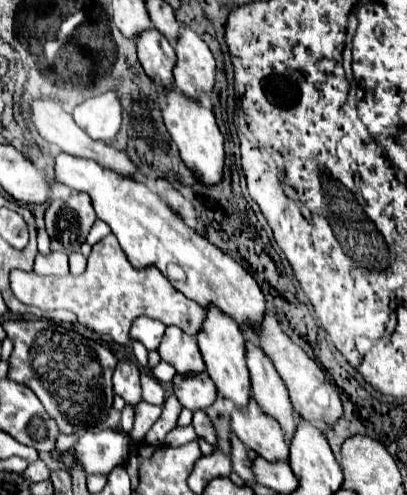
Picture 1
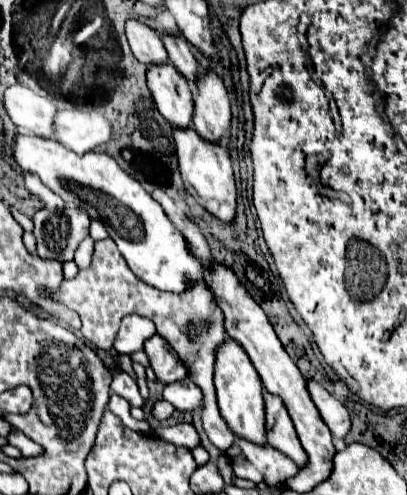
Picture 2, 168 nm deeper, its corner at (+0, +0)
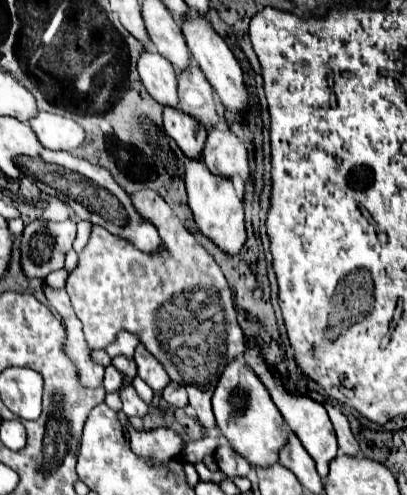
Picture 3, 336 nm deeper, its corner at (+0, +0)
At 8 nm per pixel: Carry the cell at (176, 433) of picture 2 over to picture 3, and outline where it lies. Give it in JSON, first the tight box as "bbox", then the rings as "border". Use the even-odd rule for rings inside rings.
{"bbox":[118,410,183,461],"border":[[[121,410],[118,413],[121,424],[129,429],[131,435],[131,449],[139,457],[153,457],[153,461],[169,461],[183,451],[183,439],[179,433],[167,427],[157,427],[151,431],[137,431],[133,429],[128,417]]]}

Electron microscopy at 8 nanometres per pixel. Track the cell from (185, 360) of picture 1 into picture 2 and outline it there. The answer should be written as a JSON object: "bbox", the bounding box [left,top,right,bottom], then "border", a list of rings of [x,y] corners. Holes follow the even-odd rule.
{"bbox":[145,335,187,383],"border":[[[153,335],[151,339],[145,341],[145,353],[149,357],[151,369],[155,371],[155,377],[161,383],[173,383],[173,381],[181,381],[187,377],[187,369],[183,367],[183,363],[177,359],[177,355],[169,349],[167,341],[163,341],[163,337]]]}

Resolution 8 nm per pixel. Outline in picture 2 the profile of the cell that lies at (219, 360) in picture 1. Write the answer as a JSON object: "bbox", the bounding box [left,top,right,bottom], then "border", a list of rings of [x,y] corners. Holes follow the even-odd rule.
{"bbox":[215,339,267,445],"border":[[[227,339],[217,349],[215,361],[215,389],[217,389],[217,405],[221,417],[225,417],[227,427],[241,439],[247,439],[255,445],[267,445],[265,437],[265,401],[263,401],[263,385],[249,361],[247,353],[233,339]]]}

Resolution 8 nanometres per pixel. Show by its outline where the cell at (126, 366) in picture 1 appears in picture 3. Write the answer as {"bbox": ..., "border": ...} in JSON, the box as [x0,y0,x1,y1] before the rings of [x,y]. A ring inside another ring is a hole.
{"bbox":[119,385,147,417],"border":[[[127,385],[127,387],[123,387],[121,391],[119,391],[119,395],[121,395],[121,401],[123,401],[123,411],[125,411],[125,415],[137,415],[137,417],[143,417],[145,413],[147,413],[147,403],[143,403],[141,401],[141,397],[137,395],[137,391],[135,391],[135,387],[133,385]]]}

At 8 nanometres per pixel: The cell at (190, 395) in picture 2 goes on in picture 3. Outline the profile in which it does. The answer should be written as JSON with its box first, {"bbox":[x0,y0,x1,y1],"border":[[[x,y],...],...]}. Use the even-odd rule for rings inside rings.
{"bbox":[163,383,189,407],"border":[[[169,383],[165,389],[163,389],[163,399],[171,405],[171,407],[185,407],[189,401],[187,401],[187,393],[185,393],[185,387],[179,385],[179,383]]]}

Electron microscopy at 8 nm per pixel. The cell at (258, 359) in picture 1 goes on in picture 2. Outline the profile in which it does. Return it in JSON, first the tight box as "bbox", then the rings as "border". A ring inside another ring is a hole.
{"bbox":[265,391,307,469],"border":[[[265,391],[267,439],[269,439],[271,447],[275,447],[277,451],[287,455],[291,461],[297,463],[297,467],[303,469],[307,465],[305,449],[301,449],[301,443],[297,441],[297,433],[293,429],[291,417],[289,417],[285,405],[281,405],[281,403],[283,401],[279,401],[277,397],[273,397],[271,393]]]}

